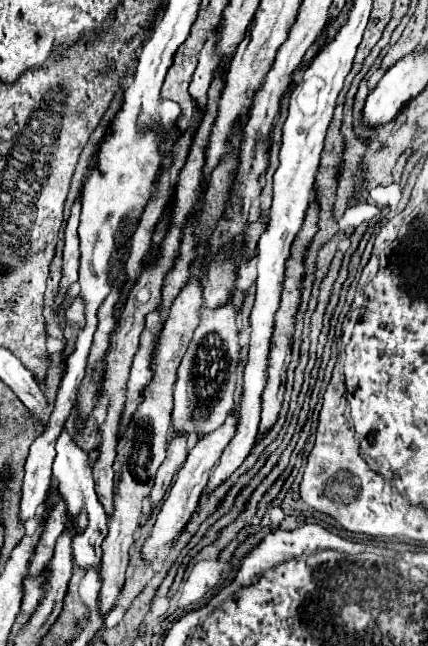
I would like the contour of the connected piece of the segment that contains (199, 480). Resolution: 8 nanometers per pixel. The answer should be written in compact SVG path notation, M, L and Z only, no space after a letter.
M238 404L234 406L234 410L230 412L230 416L226 418L226 422L218 430L210 432L210 436L200 438L196 442L196 446L190 450L190 454L188 454L182 470L178 472L178 476L176 476L176 480L174 480L174 484L172 484L172 488L170 488L170 492L168 492L162 508L160 508L160 514L158 514L156 524L152 528L152 534L150 534L150 538L146 540L146 544L142 548L142 554L144 554L144 558L148 562L154 562L158 548L164 546L164 544L168 544L168 542L172 542L172 540L176 540L180 536L180 532L186 528L186 524L190 520L190 512L194 512L194 508L198 506L198 496L202 494L202 484L206 484L206 476L210 476L210 472L214 470L214 464L218 462L222 450L234 438L236 428L238 428Z

